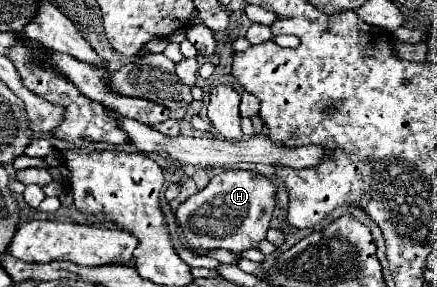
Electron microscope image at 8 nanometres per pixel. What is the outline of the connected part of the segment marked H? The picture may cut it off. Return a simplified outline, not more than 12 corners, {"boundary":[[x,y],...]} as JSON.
{"boundary":[[229,170],[179,204],[193,250],[265,240],[275,186]]}

